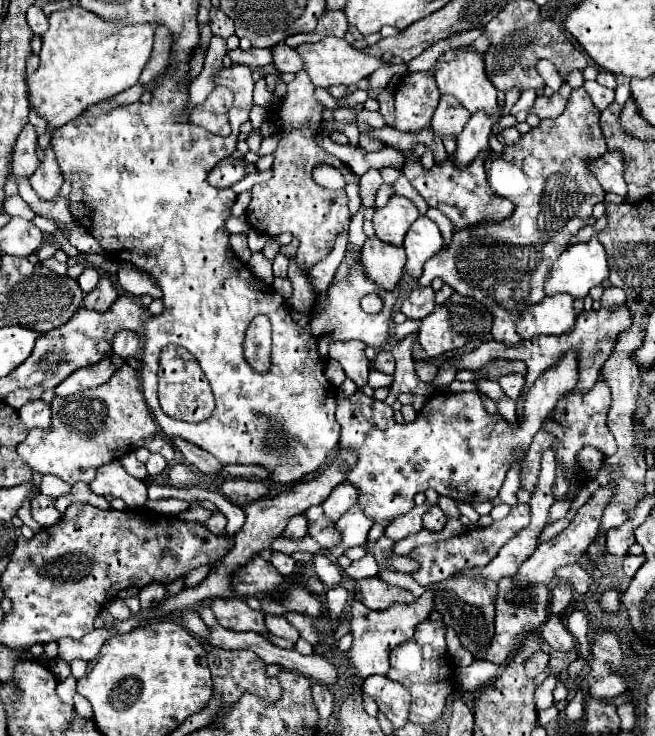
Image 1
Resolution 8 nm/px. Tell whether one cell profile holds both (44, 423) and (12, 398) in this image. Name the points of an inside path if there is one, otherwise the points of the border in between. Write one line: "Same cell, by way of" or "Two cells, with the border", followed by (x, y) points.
Two cells, with the border (18, 410), (22, 409), (23, 405), (26, 405), (28, 402), (38, 401), (39, 399), (42, 399)

